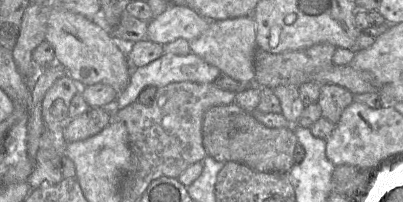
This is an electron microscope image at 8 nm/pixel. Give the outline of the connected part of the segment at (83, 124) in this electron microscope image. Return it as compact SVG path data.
M89 108L84 114L66 121L64 138L67 143L83 141L100 133L111 122L103 108Z

